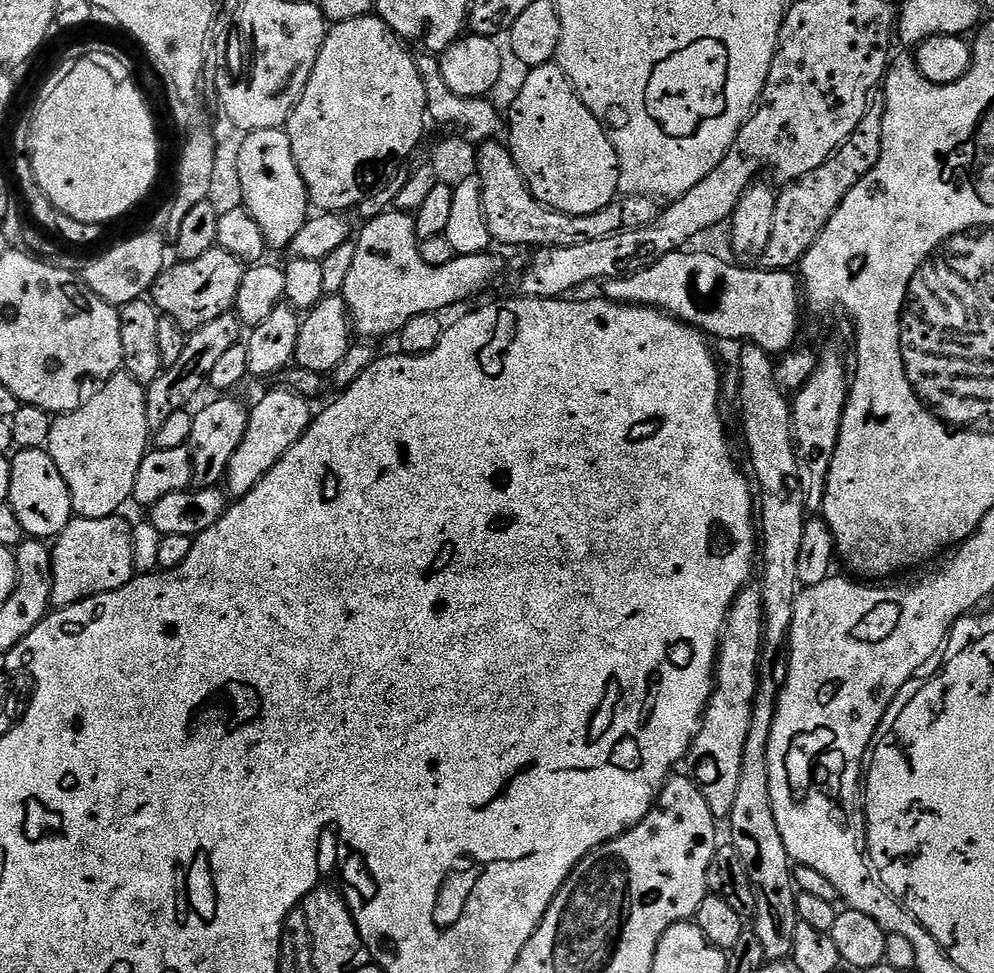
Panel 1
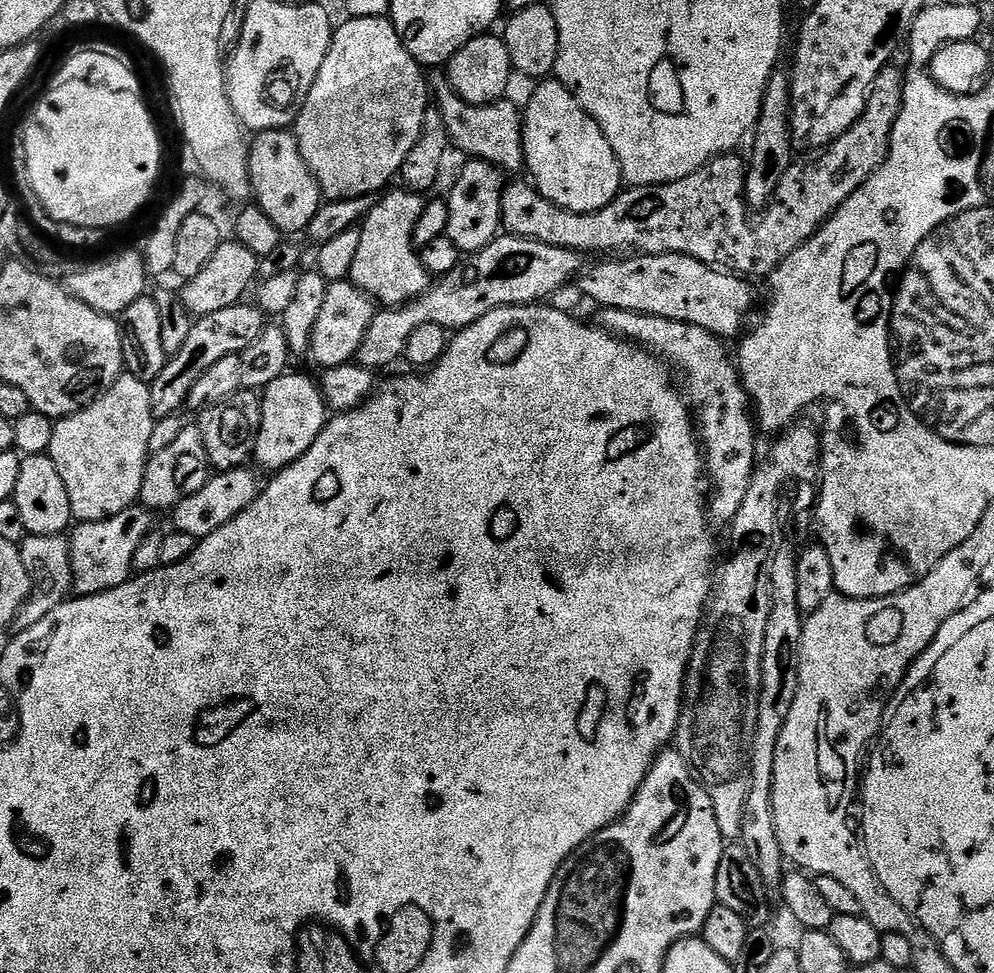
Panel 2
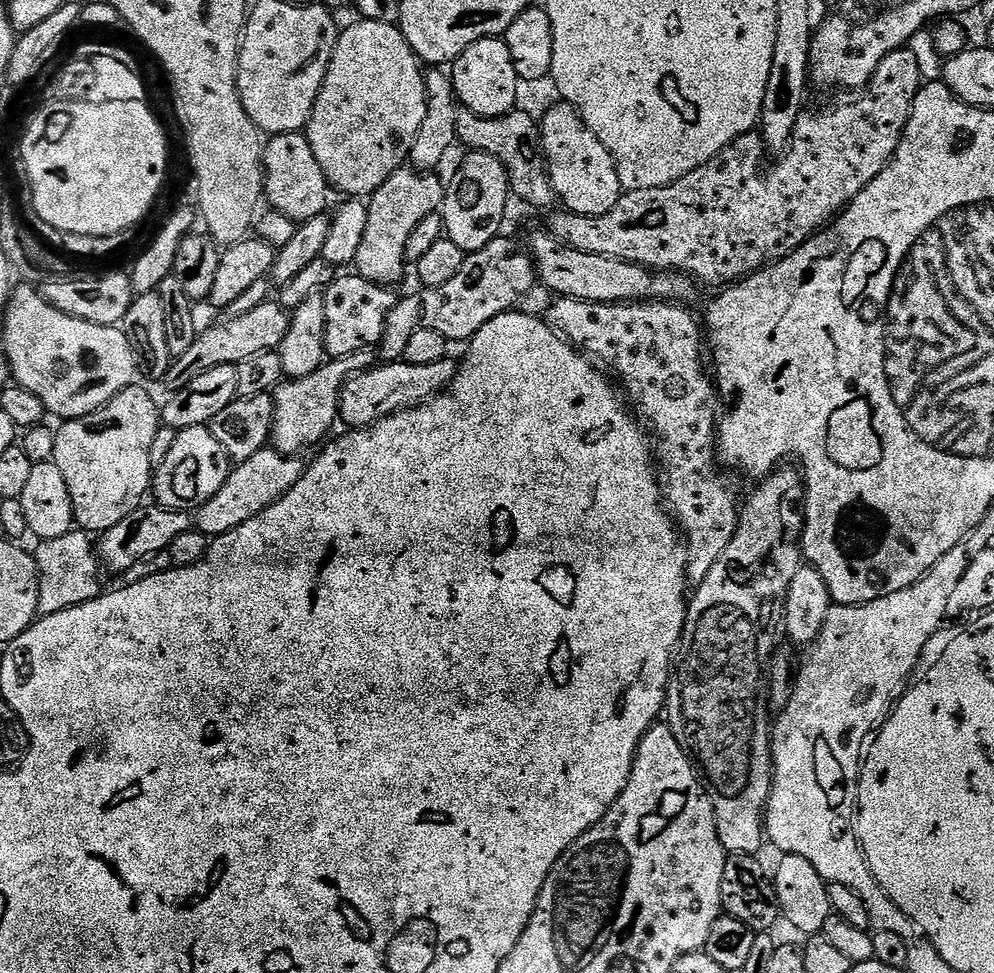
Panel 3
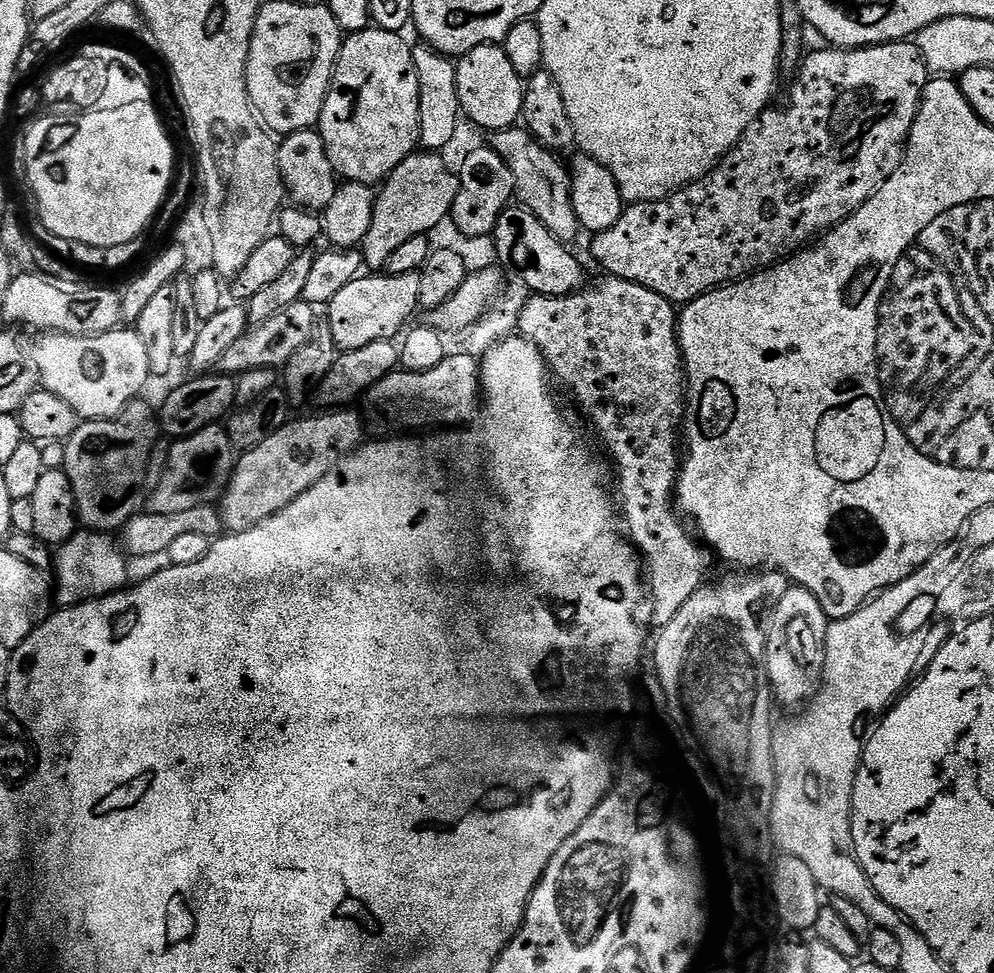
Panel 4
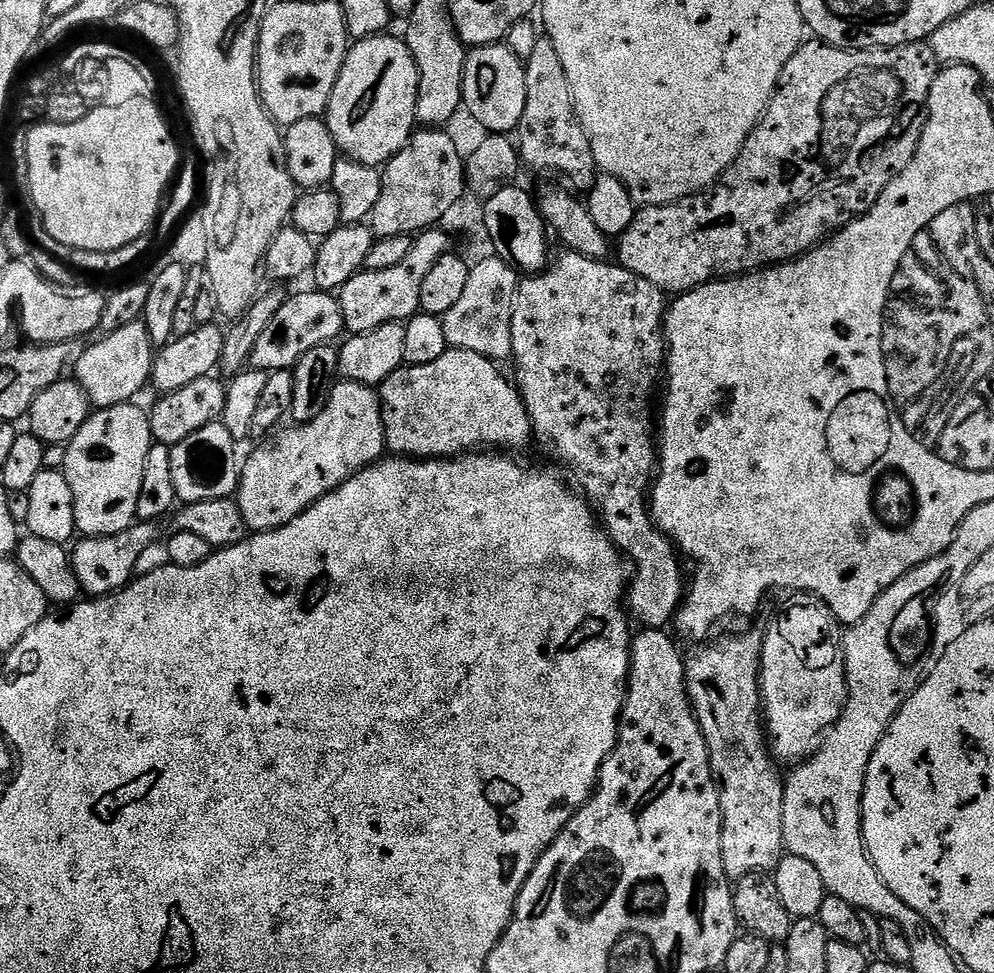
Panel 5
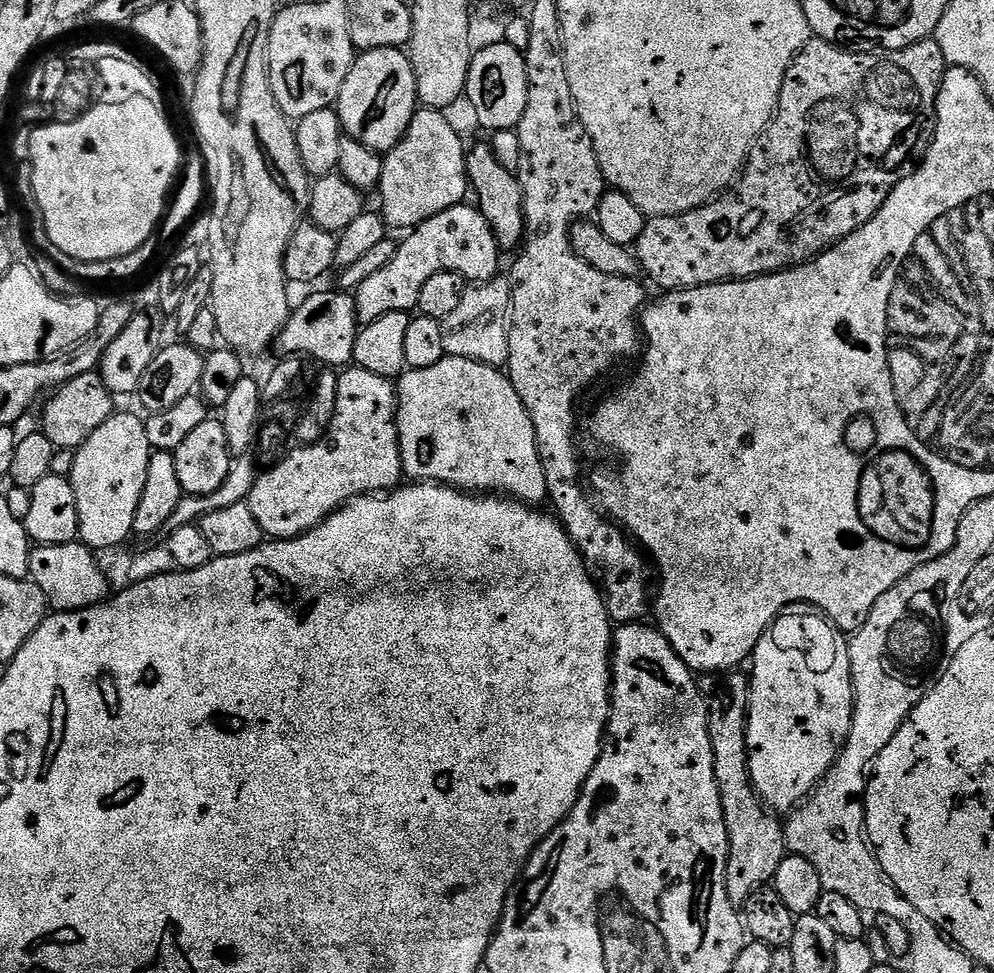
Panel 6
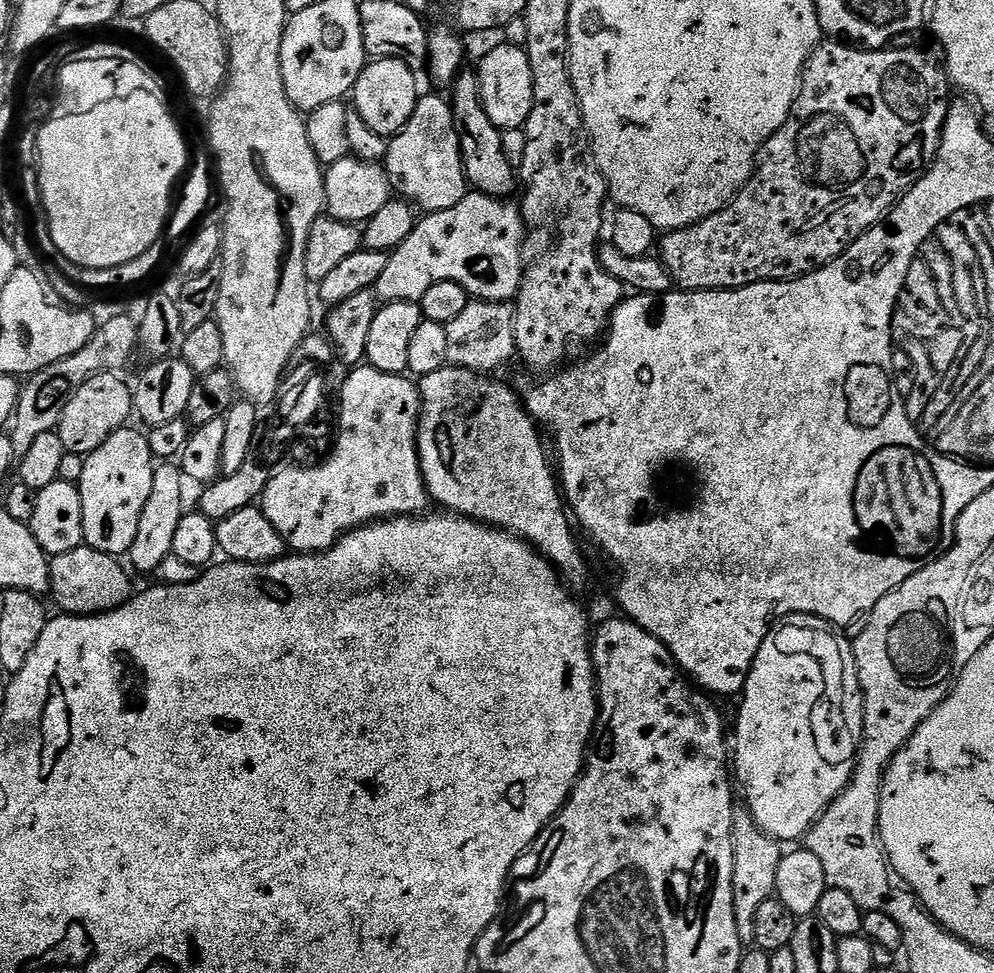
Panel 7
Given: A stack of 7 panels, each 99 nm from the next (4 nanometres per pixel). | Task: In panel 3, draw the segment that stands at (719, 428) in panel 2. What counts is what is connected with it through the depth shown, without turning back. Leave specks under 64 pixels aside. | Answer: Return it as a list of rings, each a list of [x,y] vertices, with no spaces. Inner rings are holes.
[[[556,298],[552,301],[546,319],[548,325],[556,329],[565,340],[583,350],[589,357],[597,361],[600,359],[599,363],[609,373],[616,372],[617,381],[624,380],[622,388],[631,407],[638,413],[639,419],[651,429],[654,436],[656,431],[655,439],[661,440],[661,444],[658,444],[658,472],[662,477],[662,500],[686,541],[688,583],[695,586],[701,584],[706,574],[710,574],[714,562],[718,562],[726,546],[730,546],[730,538],[734,538],[740,514],[738,500],[736,504],[735,482],[727,476],[729,475],[727,471],[724,473],[716,469],[718,389],[706,367],[705,353],[704,356],[700,353],[702,328],[701,325],[700,328],[696,325],[695,318],[684,308],[687,307],[676,302],[595,304],[585,300]]]

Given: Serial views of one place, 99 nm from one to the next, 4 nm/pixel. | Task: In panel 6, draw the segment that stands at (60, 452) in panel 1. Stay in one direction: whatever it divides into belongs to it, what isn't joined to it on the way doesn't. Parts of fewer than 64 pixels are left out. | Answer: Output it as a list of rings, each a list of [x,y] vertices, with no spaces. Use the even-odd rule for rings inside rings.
[[[117,411],[80,448],[75,449],[70,479],[78,502],[79,539],[93,550],[116,548],[133,535],[134,514],[146,486],[154,449],[146,438],[145,421]]]

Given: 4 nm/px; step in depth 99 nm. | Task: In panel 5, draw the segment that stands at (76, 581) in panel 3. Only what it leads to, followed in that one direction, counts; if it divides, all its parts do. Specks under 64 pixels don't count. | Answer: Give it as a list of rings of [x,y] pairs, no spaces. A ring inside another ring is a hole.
[[[136,522],[132,527],[109,536],[89,536],[75,541],[76,549],[71,549],[72,569],[81,589],[89,597],[99,598],[119,592],[132,583],[136,576],[138,557],[161,539],[160,527],[156,522]]]

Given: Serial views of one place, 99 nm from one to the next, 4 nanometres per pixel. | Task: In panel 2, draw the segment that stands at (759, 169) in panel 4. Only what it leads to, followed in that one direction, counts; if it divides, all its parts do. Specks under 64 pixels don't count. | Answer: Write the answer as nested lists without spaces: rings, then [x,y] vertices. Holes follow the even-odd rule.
[[[889,66],[882,69],[872,87],[872,95],[868,97],[868,106],[858,118],[858,122],[854,122],[854,126],[850,126],[846,134],[839,136],[819,154],[813,155],[816,156],[813,160],[808,160],[805,164],[793,163],[792,167],[786,170],[778,190],[772,196],[772,203],[759,213],[760,221],[757,224],[748,217],[750,209],[744,201],[745,157],[725,154],[712,157],[694,174],[681,180],[669,184],[647,184],[641,188],[629,187],[597,212],[571,212],[557,204],[551,204],[531,183],[509,183],[502,194],[500,222],[503,231],[509,236],[521,236],[527,240],[537,240],[546,246],[558,246],[581,254],[612,254],[615,253],[612,252],[615,248],[632,248],[628,250],[650,256],[673,252],[741,278],[771,277],[772,271],[786,258],[790,258],[790,254],[794,254],[798,246],[805,244],[830,219],[833,212],[838,210],[838,206],[842,206],[842,202],[846,202],[846,198],[850,198],[850,194],[854,194],[854,190],[858,190],[858,186],[862,186],[862,182],[866,182],[866,178],[870,178],[870,174],[874,174],[874,170],[888,157],[892,127],[904,101],[904,86],[904,72],[900,68]]]

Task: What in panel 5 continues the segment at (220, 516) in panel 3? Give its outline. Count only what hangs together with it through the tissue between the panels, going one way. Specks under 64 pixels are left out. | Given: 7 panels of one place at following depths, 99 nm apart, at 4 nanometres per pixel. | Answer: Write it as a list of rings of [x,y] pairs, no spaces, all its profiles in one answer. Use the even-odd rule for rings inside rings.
[[[341,379],[331,390],[328,404],[318,418],[309,424],[289,426],[273,444],[264,444],[249,454],[240,470],[240,484],[234,497],[242,518],[253,533],[272,532],[286,526],[306,509],[314,506],[328,492],[342,486],[355,472],[369,468],[385,455],[384,423],[380,398],[375,387],[359,384],[353,380]]]

